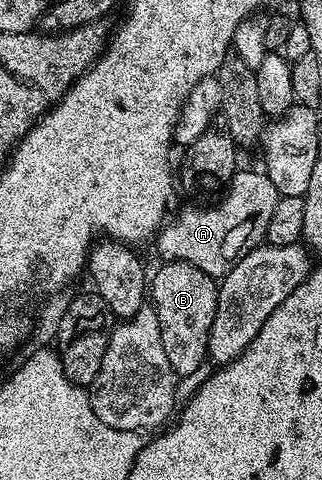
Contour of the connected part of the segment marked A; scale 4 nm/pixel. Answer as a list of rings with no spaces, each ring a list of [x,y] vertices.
[[[237,171],[221,198],[214,208],[183,209],[158,231],[155,245],[162,261],[191,262],[191,266],[199,266],[199,270],[208,276],[220,278],[265,240],[265,231],[271,222],[271,213],[275,210],[279,193],[275,182],[271,182],[264,171]]]

